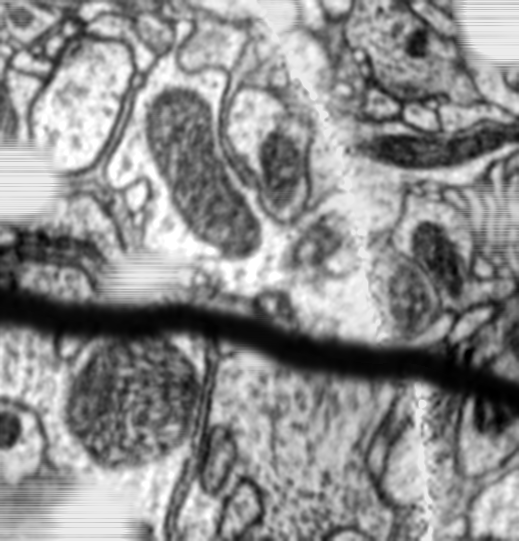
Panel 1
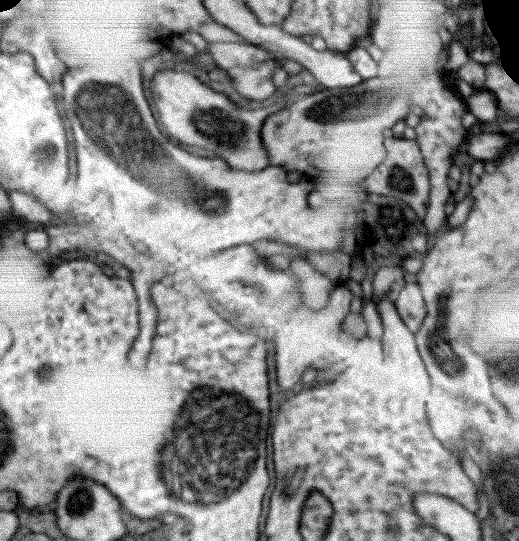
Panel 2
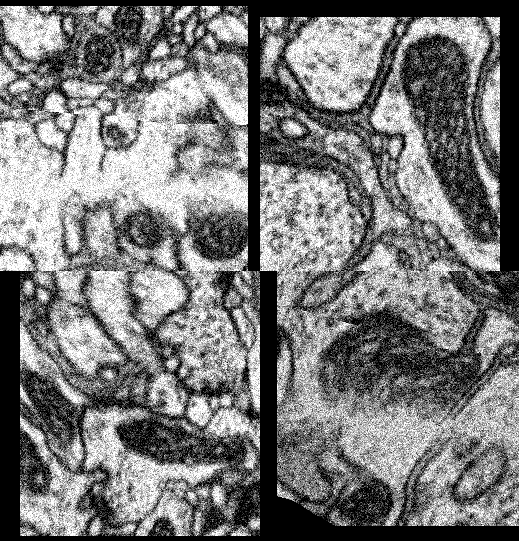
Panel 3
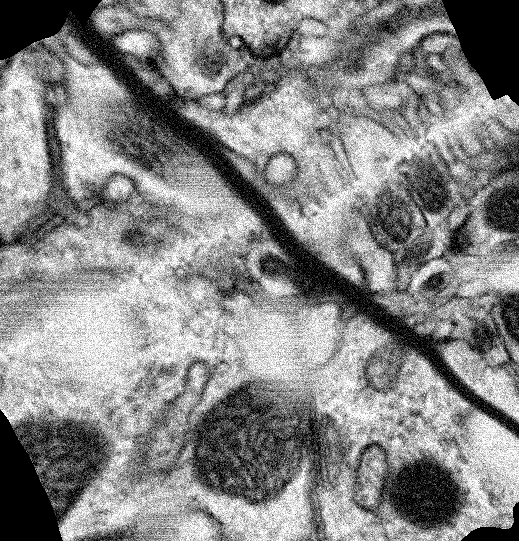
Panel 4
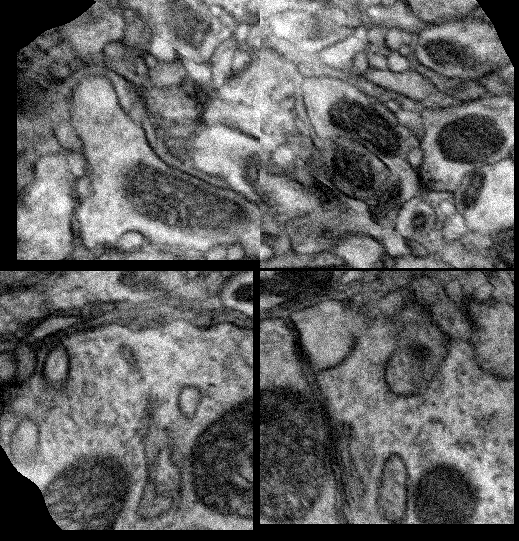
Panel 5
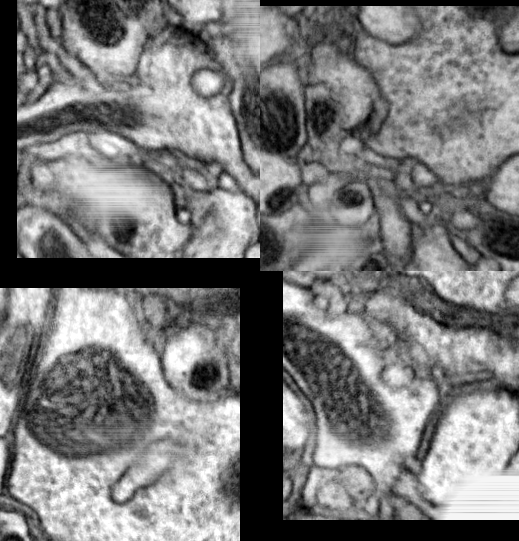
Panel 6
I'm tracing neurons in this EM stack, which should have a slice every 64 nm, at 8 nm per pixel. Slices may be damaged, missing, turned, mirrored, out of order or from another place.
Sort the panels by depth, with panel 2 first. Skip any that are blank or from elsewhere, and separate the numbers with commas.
2, 3, 1, 6, 4, 5

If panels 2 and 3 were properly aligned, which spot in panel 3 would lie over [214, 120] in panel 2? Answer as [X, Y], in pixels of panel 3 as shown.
[38, 383]

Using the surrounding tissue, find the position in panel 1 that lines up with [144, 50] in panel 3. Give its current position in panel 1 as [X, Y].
[460, 278]

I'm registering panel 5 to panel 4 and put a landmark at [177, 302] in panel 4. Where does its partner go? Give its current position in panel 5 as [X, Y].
[162, 341]

